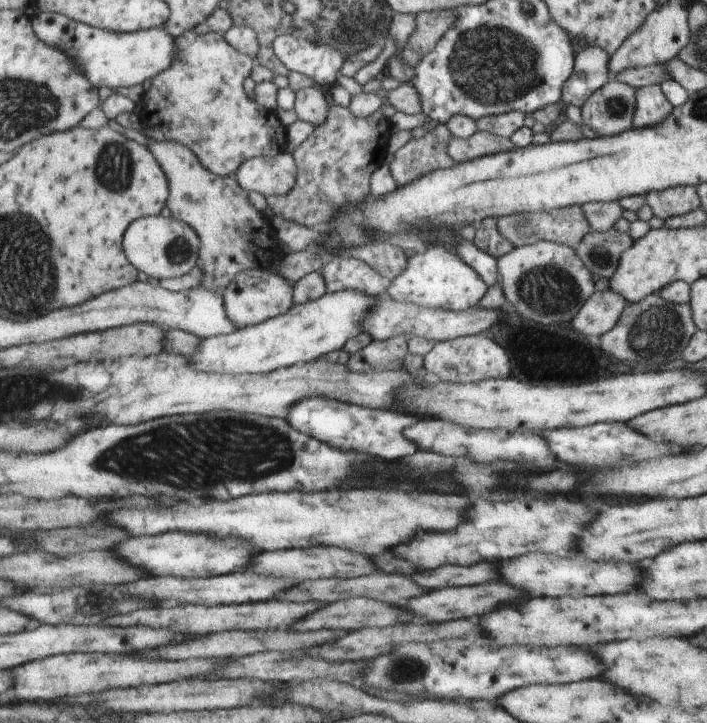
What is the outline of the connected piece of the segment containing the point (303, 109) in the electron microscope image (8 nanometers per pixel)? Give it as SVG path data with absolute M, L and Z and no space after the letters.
M318 86L302 88L296 92L294 112L298 115L298 119L310 122L314 127L322 126L326 123L328 102L326 102L324 94L318 90Z

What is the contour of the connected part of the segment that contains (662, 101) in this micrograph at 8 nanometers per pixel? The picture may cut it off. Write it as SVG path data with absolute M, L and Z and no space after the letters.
M660 85L637 89L637 112L634 116L634 126L652 126L662 122L673 107L664 96Z

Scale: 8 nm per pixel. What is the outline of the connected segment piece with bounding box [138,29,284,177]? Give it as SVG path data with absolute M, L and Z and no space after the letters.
M195 29L188 30L176 38L176 46L182 58L152 80L145 94L149 100L138 104L138 115L146 128L163 130L168 140L188 145L201 164L217 176L235 176L246 160L268 156L264 154L268 150L260 150L262 130L266 134L266 126L272 126L282 140L284 127L274 110L248 100L242 88L256 58L238 52L218 32L198 35Z

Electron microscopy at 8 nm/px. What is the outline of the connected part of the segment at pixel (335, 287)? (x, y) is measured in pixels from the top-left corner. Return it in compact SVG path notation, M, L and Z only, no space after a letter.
M335 256L326 258L326 264L321 271L326 293L336 293L342 290L360 290L374 298L386 295L387 282L374 268L350 256Z

